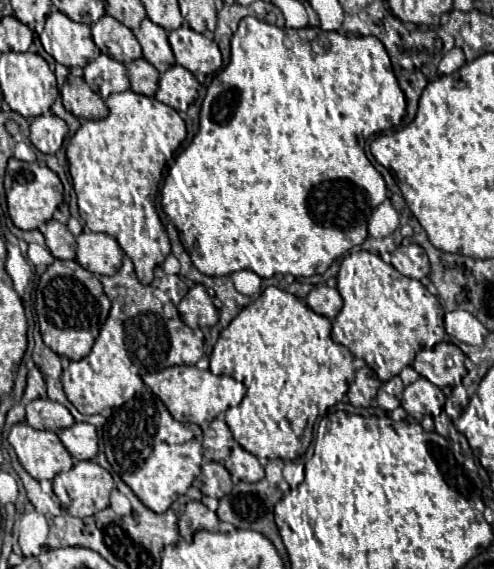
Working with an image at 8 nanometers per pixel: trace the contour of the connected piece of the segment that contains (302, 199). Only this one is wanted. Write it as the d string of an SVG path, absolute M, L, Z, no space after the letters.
M244 17L238 31L232 35L232 57L230 63L214 77L204 97L200 109L200 129L192 143L176 157L164 187L162 187L162 207L172 219L180 233L180 241L188 251L194 267L210 277L232 275L242 269L250 269L260 277L272 277L276 273L310 277L324 273L334 259L344 255L366 239L366 225L372 211L386 199L386 185L382 175L368 161L364 147L366 140L378 131L398 127L406 115L406 98L390 65L390 57L384 45L376 37L348 37L336 31L322 31L318 27L304 29L280 29L256 17Z

